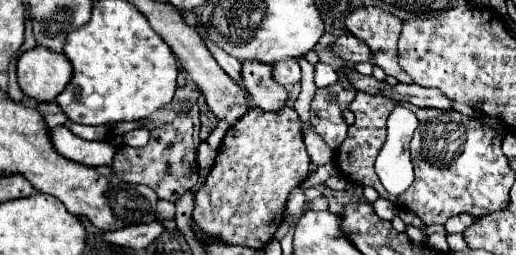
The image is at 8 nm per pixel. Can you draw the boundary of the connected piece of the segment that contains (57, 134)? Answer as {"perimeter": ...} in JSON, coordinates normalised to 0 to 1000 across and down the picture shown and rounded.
{"perimeter":[[[124,490],[97,506],[97,545],[109,592],[147,639],[174,647],[174,655],[213,655],[229,576],[209,553],[163,553],[140,529]]]}

